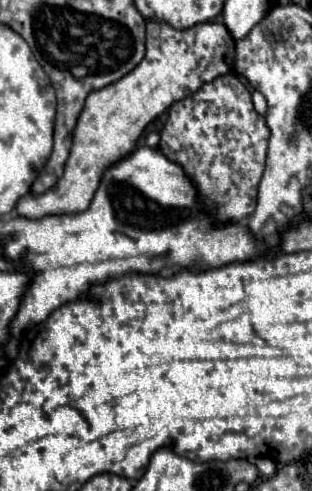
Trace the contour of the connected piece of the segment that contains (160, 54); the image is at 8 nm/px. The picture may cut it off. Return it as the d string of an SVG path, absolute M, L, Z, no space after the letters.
M147 21L147 53L143 61L119 81L91 91L85 105L77 117L73 131L73 145L67 157L63 177L55 187L49 189L51 195L27 193L17 201L17 213L27 219L39 219L43 215L63 215L81 213L89 207L91 197L99 185L103 169L125 157L143 129L159 117L171 103L181 101L195 93L201 83L213 81L215 77L233 71L235 67L235 41L225 25L221 23L199 23L191 29L179 31L161 21Z

